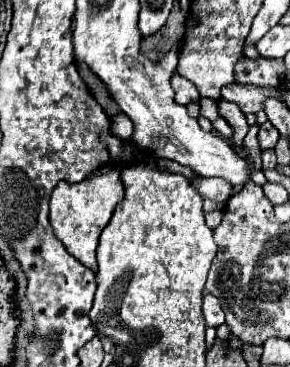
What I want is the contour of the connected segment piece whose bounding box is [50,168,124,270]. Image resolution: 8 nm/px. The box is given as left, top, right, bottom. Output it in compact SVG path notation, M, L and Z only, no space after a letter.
M110 169L100 176L86 178L82 182L68 182L62 180L54 188L50 196L50 224L54 228L54 234L68 252L72 252L84 266L96 270L96 246L100 232L108 224L114 208L124 198L124 184L120 170Z

